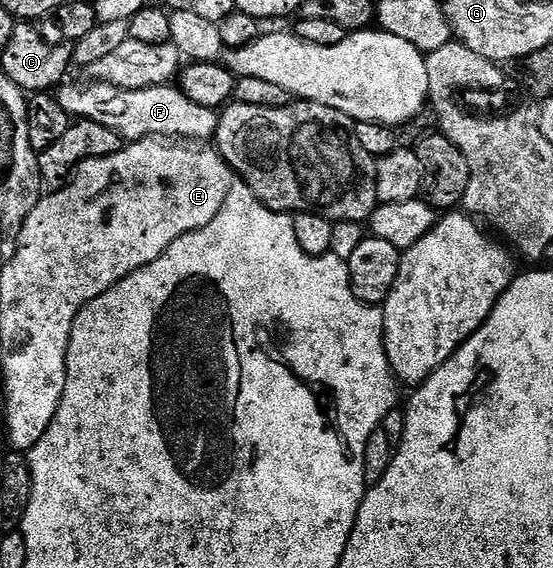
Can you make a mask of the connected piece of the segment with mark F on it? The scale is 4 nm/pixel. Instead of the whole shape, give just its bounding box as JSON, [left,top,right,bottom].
[55,81,220,143]

